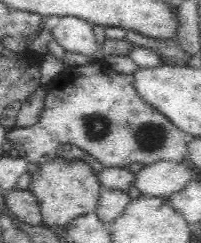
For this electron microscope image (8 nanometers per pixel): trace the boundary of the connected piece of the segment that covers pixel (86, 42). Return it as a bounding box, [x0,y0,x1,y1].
[52,16,102,58]

